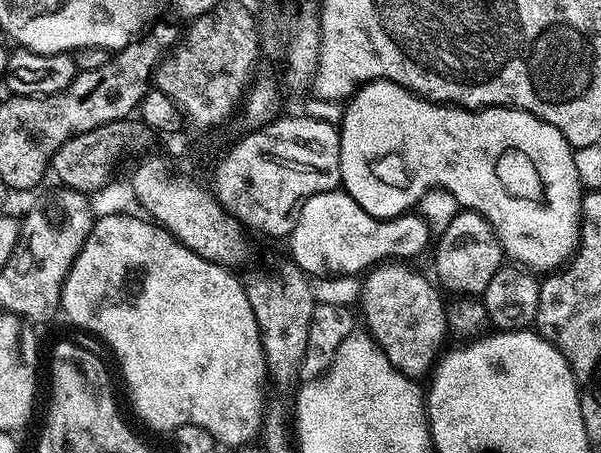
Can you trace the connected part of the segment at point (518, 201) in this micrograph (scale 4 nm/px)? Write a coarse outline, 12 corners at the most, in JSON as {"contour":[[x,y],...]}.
{"contour":[[356,87],[341,188],[379,220],[442,190],[506,259],[579,245],[575,152],[520,108]]}

